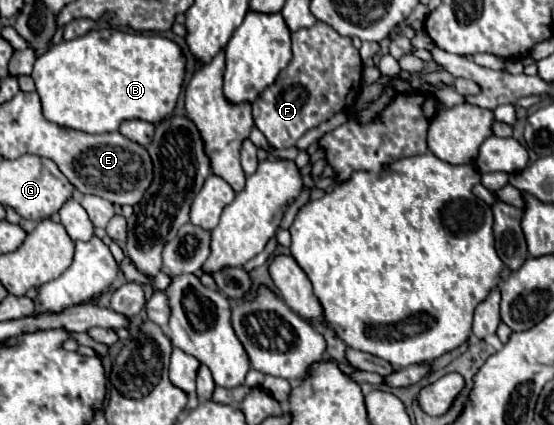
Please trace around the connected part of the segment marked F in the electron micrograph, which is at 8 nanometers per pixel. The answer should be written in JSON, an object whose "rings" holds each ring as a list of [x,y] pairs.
{"rings":[[[318,21],[314,27],[292,33],[292,61],[278,75],[276,83],[252,103],[254,123],[274,149],[288,149],[310,129],[352,107],[362,87],[360,81],[360,53],[354,49],[350,37],[342,37]]]}

